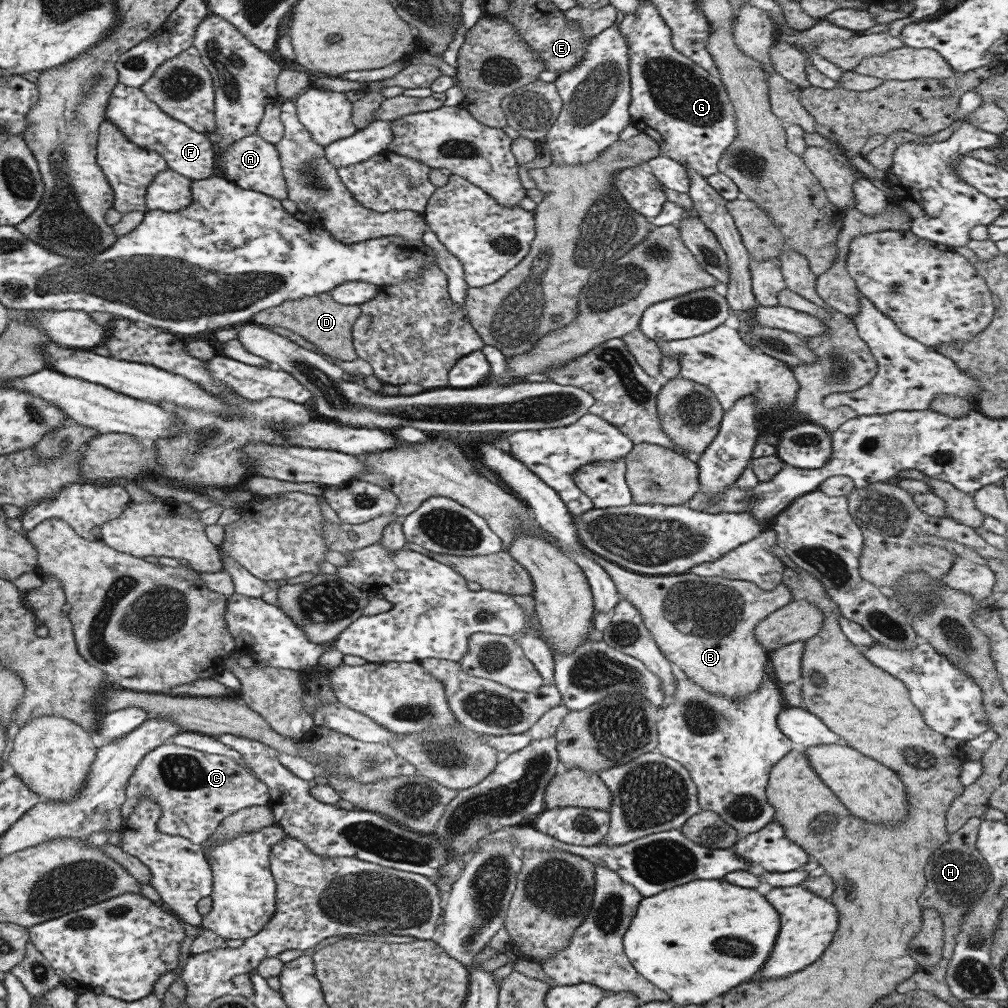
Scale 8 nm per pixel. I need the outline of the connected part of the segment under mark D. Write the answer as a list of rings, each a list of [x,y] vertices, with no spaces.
[[[331,293],[310,296],[306,299],[288,300],[278,306],[267,308],[255,315],[254,321],[260,326],[280,326],[298,334],[312,343],[321,353],[342,361],[354,361],[352,326],[360,317],[361,308],[356,304],[338,304]]]

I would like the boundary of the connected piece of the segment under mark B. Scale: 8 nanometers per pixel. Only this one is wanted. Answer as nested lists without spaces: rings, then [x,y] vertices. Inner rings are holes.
[[[586,551],[614,581],[618,594],[633,604],[641,614],[644,626],[651,632],[662,654],[672,666],[681,670],[694,684],[710,694],[718,694],[732,700],[743,700],[756,692],[766,677],[768,650],[754,636],[754,627],[775,610],[792,602],[792,593],[780,583],[774,590],[762,590],[757,584],[747,580],[730,580],[720,576],[698,576],[697,574],[641,575],[630,572],[618,564],[599,557],[597,553]]]

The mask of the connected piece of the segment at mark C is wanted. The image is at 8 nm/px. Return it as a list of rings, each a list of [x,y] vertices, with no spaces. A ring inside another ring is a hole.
[[[168,742],[147,752],[129,776],[125,788],[127,800],[122,804],[122,823],[126,823],[138,807],[138,797],[144,795],[150,801],[158,802],[162,809],[157,825],[160,832],[182,836],[202,846],[228,816],[249,807],[267,805],[270,800],[268,791],[266,784],[227,756]]]

